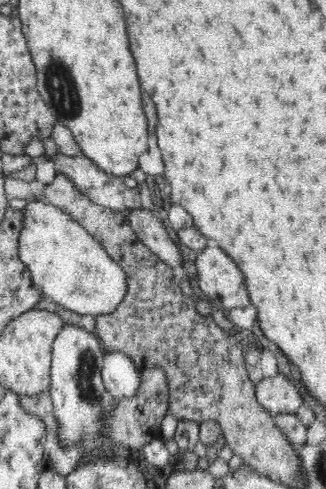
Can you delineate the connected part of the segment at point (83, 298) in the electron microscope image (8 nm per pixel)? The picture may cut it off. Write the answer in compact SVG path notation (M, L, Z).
M45 201L28 203L23 211L24 225L16 246L17 259L21 259L27 265L33 286L43 292L45 299L51 299L79 315L92 315L95 318L97 315L113 313L127 293L127 276L108 255L108 249L103 248L101 243L79 226L66 211Z

